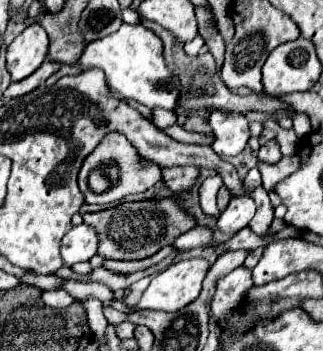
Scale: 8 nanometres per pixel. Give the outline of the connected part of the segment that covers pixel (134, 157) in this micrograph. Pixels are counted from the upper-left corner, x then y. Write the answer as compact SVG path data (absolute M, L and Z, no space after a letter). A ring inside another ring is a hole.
M109 133L109 137L105 137L105 141L101 141L101 145L85 159L81 171L79 171L79 189L85 197L85 203L99 203L99 205L105 205L105 203L113 203L113 201L119 201L127 195L133 195L133 193L143 193L147 191L149 187L153 187L159 179L161 179L161 169L159 165L155 163L149 163L145 169L141 169L139 165L139 153L137 149L127 141L127 137L121 137L119 133ZM113 163L117 163L117 181L115 183L109 183L109 187L101 193L95 193L89 185L89 175L99 169L99 167L111 167Z

